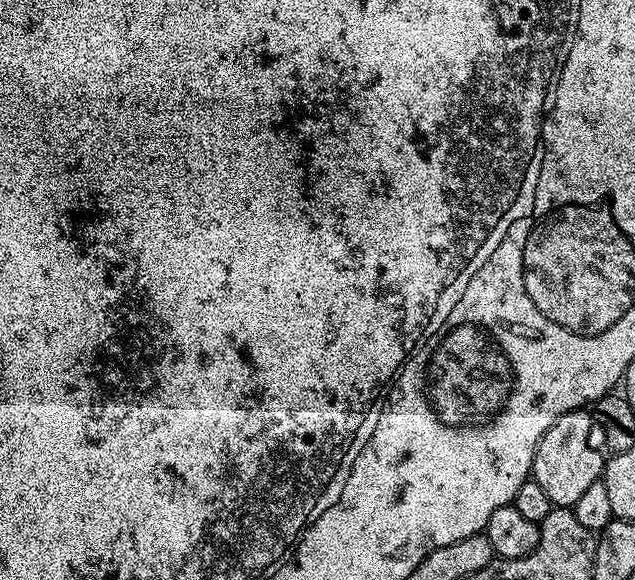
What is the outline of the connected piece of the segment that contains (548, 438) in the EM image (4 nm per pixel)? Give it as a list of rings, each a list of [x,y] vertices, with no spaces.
[[[580,409],[562,415],[562,417],[543,434],[535,450],[530,478],[535,479],[537,485],[541,485],[541,489],[545,489],[545,493],[549,496],[549,501],[554,506],[574,508],[575,502],[585,493],[585,489],[589,489],[589,485],[600,482],[605,466],[605,455],[599,447],[600,452],[591,444],[591,423],[593,427],[593,419],[591,415],[590,419],[590,417],[586,415],[587,413],[586,410]]]

